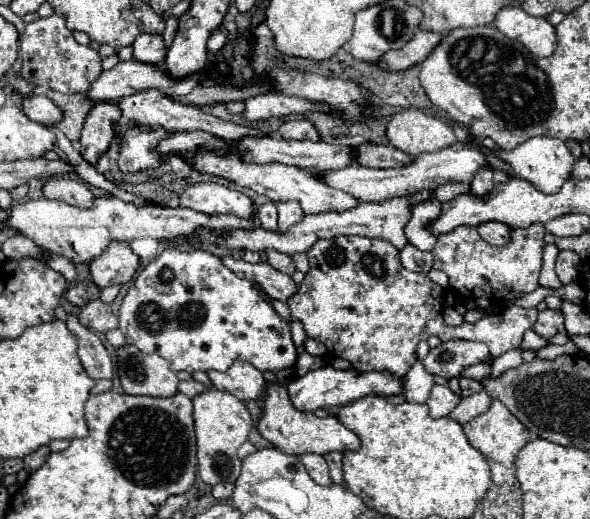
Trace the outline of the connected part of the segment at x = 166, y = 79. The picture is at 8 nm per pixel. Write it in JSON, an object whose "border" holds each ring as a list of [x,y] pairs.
{"border":[[[127,60],[127,62],[119,62],[115,68],[111,68],[107,72],[101,72],[101,76],[85,92],[85,98],[91,104],[117,102],[117,100],[121,100],[121,96],[131,96],[133,92],[141,92],[141,88],[167,88],[173,82],[175,80],[163,68],[157,68],[151,64],[137,64],[137,60]]]}

